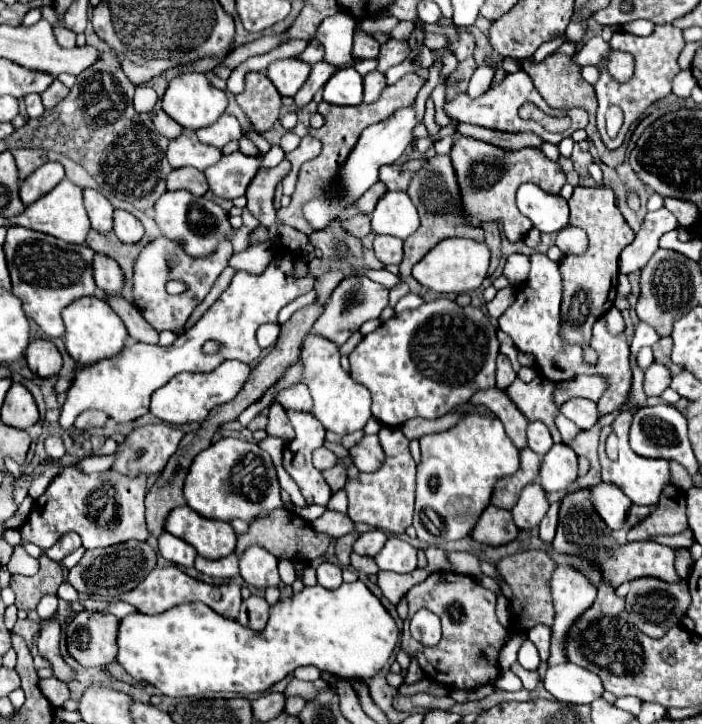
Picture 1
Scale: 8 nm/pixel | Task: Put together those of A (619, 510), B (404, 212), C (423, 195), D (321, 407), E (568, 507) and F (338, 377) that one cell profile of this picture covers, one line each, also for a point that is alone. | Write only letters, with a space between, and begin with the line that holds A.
A
B
C
D F
E

